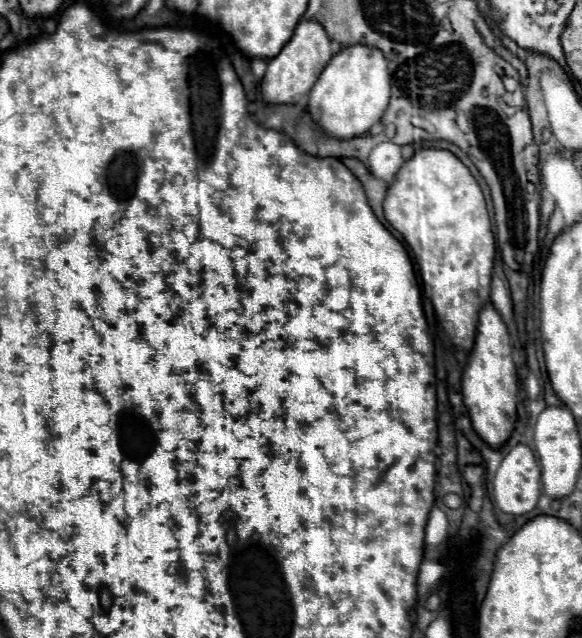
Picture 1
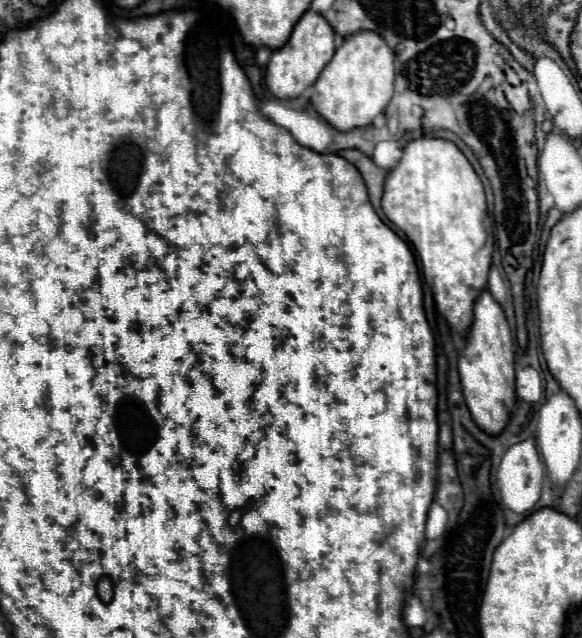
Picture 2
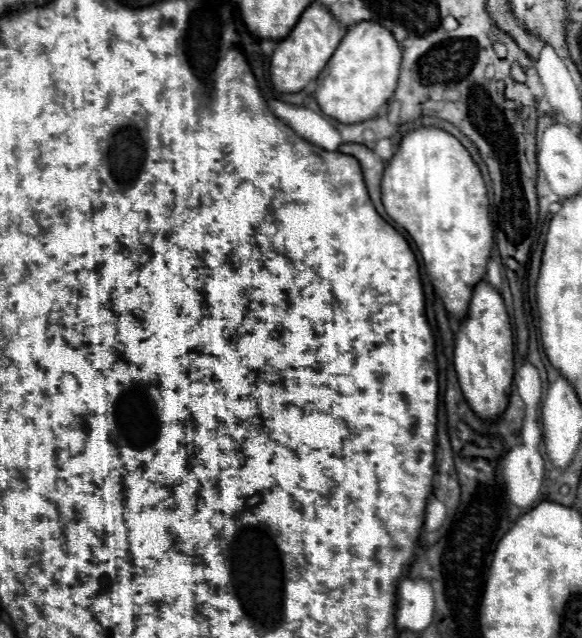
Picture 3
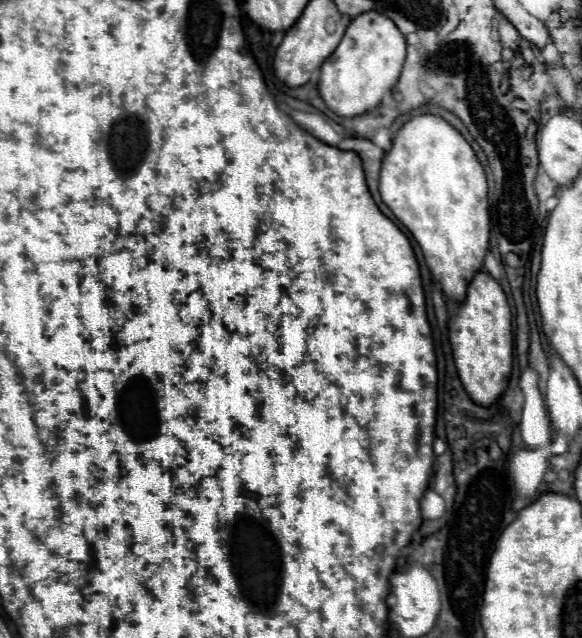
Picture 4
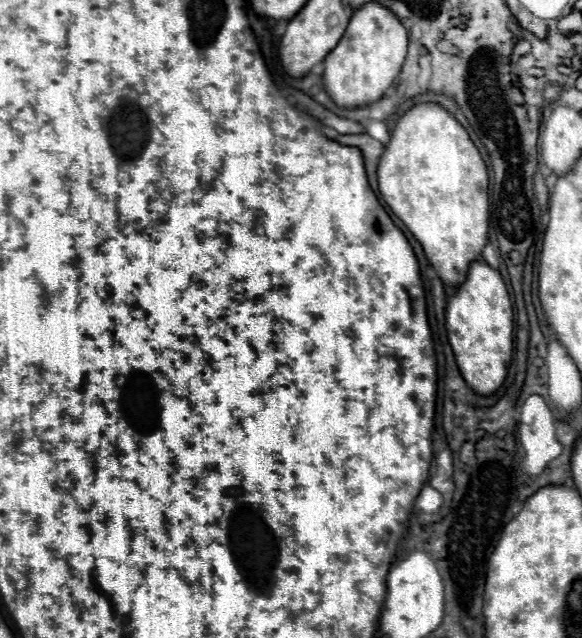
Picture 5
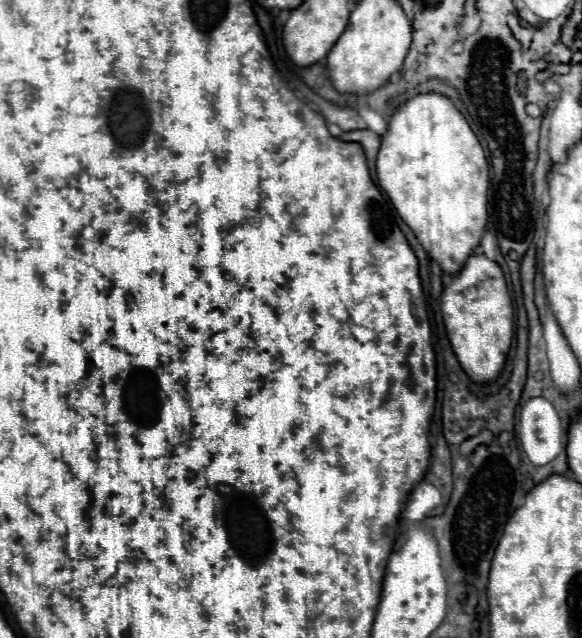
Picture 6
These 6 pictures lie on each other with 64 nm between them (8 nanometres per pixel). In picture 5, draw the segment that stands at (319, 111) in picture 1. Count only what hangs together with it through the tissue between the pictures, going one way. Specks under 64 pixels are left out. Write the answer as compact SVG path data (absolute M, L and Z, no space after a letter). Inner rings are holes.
M370 2L370 6L358 8L350 24L338 42L338 46L324 60L324 90L338 108L354 110L374 104L394 84L406 58L408 32L390 10Z

